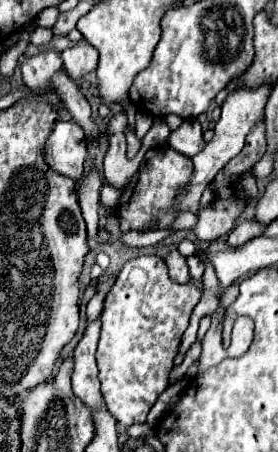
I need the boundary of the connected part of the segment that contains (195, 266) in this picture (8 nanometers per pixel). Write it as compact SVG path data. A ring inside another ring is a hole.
M189 256L187 258L187 264L189 264L189 274L193 280L201 280L203 276L203 270L205 270L205 264L201 262L199 256Z

